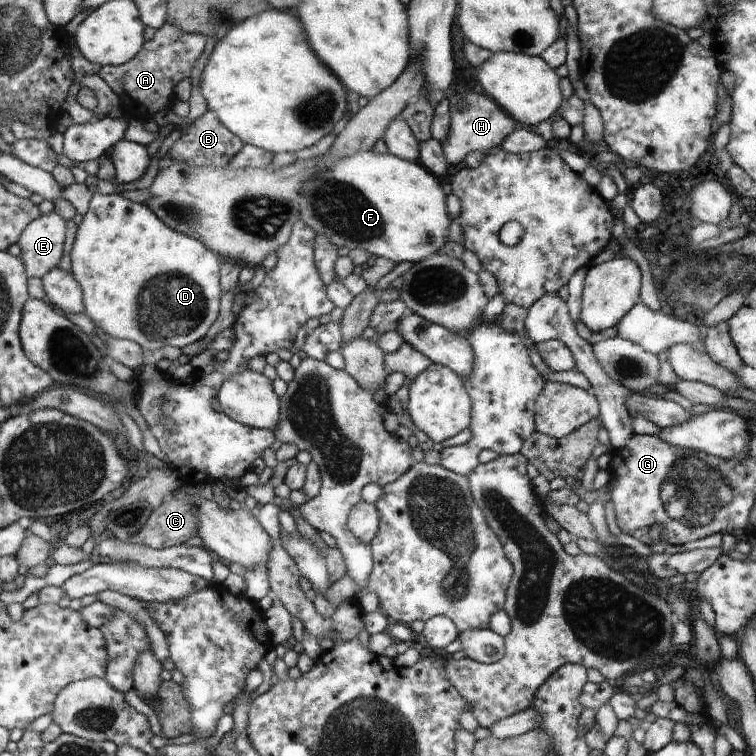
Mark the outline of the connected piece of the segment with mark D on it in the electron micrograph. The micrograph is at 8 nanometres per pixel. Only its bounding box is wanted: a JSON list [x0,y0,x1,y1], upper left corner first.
[72,191,222,350]

